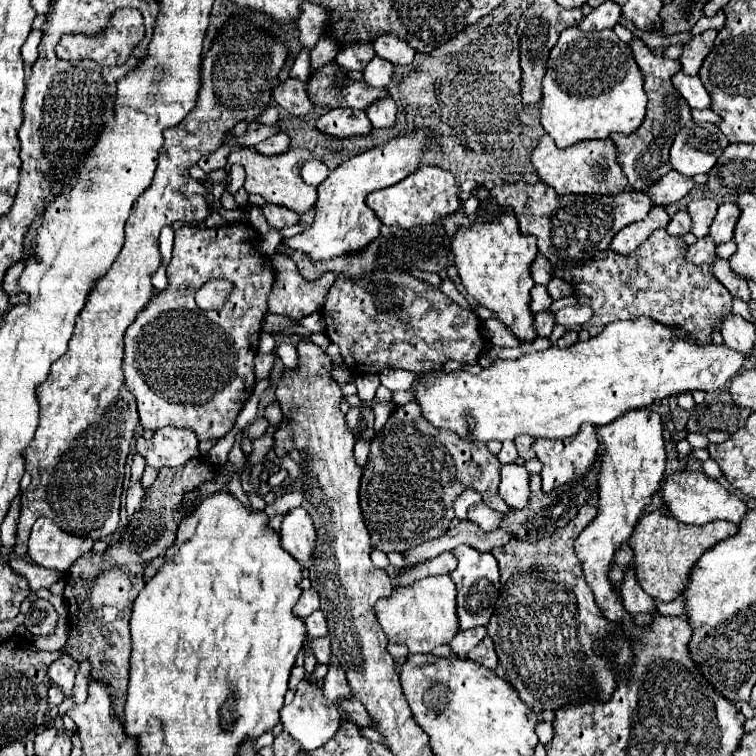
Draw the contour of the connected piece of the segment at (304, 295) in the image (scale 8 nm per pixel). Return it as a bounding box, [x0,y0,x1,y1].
[268,253,336,321]

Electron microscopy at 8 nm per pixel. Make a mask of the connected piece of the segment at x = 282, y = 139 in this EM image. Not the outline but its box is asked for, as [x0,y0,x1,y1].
[254,131,290,155]

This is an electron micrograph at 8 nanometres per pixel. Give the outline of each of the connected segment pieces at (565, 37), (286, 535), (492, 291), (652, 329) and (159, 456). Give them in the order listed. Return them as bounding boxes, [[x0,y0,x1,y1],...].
[[540,27,646,149],[280,509,316,565],[452,211,538,343],[412,317,746,443],[134,427,198,469]]

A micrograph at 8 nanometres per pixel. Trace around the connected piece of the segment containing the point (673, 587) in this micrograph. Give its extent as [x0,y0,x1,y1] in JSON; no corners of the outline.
[630,507,738,601]

